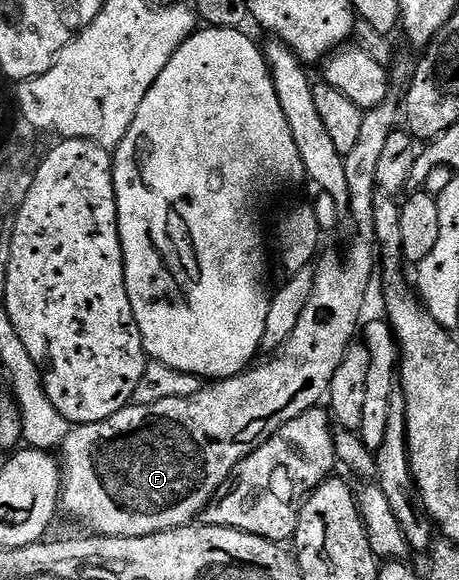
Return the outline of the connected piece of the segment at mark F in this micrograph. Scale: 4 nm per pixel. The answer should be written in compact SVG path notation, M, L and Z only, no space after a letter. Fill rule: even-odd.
M394 100L381 102L376 108L365 111L362 119L364 120L364 125L360 127L358 142L352 148L352 152L344 155L344 173L346 173L348 179L348 200L350 201L350 211L352 212L352 226L353 229L358 229L358 235L355 236L354 243L347 248L346 255L344 255L343 258L338 254L323 253L321 257L317 259L312 296L308 296L308 305L305 306L304 312L300 315L300 321L296 324L296 332L292 332L292 336L288 336L288 344L284 344L281 350L277 351L277 353L271 357L274 358L271 362L266 362L263 366L255 365L253 368L236 375L235 378L219 378L211 381L209 384L203 385L202 389L195 392L192 396L156 400L156 404L148 404L147 406L139 406L137 404L125 406L120 412L108 416L108 420L100 420L99 422L84 424L83 426L74 426L69 436L64 439L60 447L60 465L62 468L60 506L63 511L67 510L76 521L83 522L88 528L87 531L95 534L103 534L104 536L152 536L156 532L168 532L172 528L191 525L191 523L201 515L202 511L206 509L206 505L213 500L219 488L226 483L228 476L236 468L236 464L240 464L240 460L244 460L249 454L256 452L256 448L260 448L260 444L264 444L264 440L268 440L273 436L281 426L288 424L288 420L296 420L296 416L300 416L300 412L308 412L313 406L319 405L319 403L329 395L330 381L334 375L335 363L344 360L346 349L351 346L355 341L356 335L359 333L360 323L363 321L362 309L366 306L366 293L370 290L370 277L372 277L373 274L375 277L376 274L374 197L380 192L376 184L376 171L378 171L378 162L382 158L388 136L392 136L392 132L399 129L399 103L397 106ZM333 342L334 355L332 358L335 363L332 361L332 358L330 362L329 354L330 345L332 345Z

